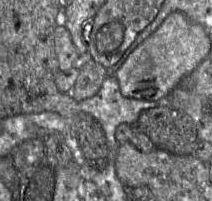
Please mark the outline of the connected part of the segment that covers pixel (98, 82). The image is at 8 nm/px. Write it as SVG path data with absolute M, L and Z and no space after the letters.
M93 59L74 66L79 68L79 75L71 89L71 96L80 102L98 93L107 74L106 68Z

